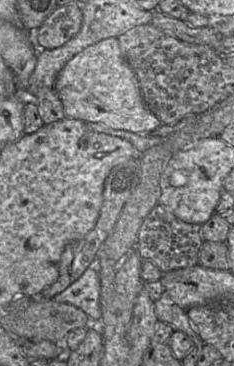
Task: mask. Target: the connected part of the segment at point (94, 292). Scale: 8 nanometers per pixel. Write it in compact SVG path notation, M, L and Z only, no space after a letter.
M94 259L81 277L66 290L56 295L53 300L71 304L81 309L89 317L90 325L96 327L102 319L100 288L100 278L96 271L96 261Z

